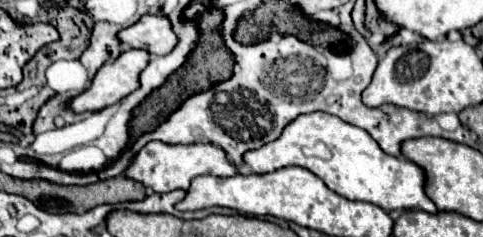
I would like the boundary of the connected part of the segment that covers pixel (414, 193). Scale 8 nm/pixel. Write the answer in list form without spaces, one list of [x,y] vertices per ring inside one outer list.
[[[313,112],[299,116],[297,120],[287,124],[283,134],[275,142],[265,144],[265,148],[247,152],[245,162],[253,168],[255,174],[269,174],[285,166],[307,168],[313,174],[317,174],[333,192],[345,196],[347,200],[369,202],[381,206],[387,212],[391,210],[423,210],[429,214],[439,212],[425,194],[425,170],[421,166],[417,166],[407,158],[395,158],[385,154],[367,130],[347,124],[341,118],[327,112]]]

